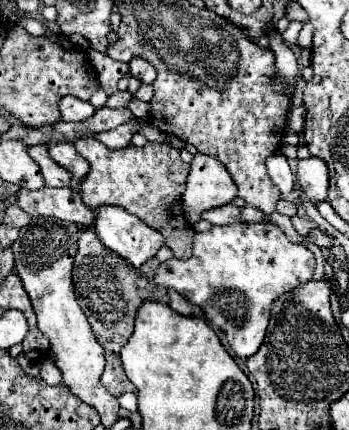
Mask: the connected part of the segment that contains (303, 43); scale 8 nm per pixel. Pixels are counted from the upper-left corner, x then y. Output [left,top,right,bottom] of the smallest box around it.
[299,22,313,49]

